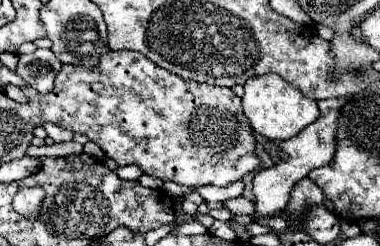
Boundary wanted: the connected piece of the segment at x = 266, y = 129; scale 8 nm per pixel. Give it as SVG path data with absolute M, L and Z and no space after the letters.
M266 74L266 76L250 78L244 84L244 90L246 90L242 96L244 114L250 126L254 128L254 132L266 136L268 140L280 140L280 142L290 140L320 116L316 100L298 92L298 88L294 88L286 80L280 80L280 76Z

